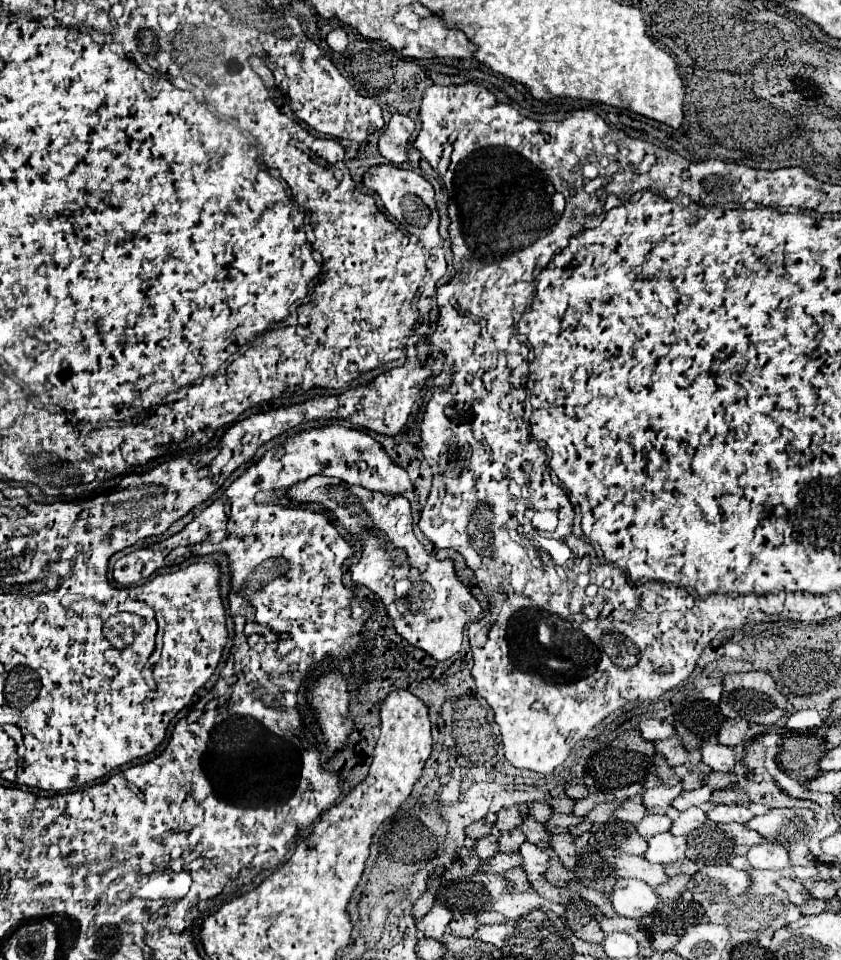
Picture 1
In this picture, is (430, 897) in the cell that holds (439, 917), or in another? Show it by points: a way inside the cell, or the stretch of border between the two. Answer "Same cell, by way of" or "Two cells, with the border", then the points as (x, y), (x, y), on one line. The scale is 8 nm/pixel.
Two cells, with the border (416, 919), (422, 919), (426, 916), (436, 903)

